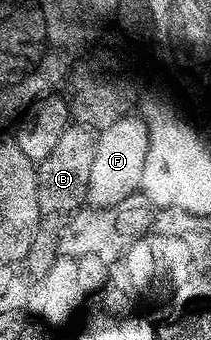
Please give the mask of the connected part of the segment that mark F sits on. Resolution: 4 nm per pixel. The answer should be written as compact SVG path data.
M126 114L120 120L111 122L111 126L100 129L95 136L95 162L91 162L91 178L87 186L88 203L95 208L114 208L116 204L124 204L126 200L138 195L143 166L147 162L147 146L149 145L149 127L144 119Z

